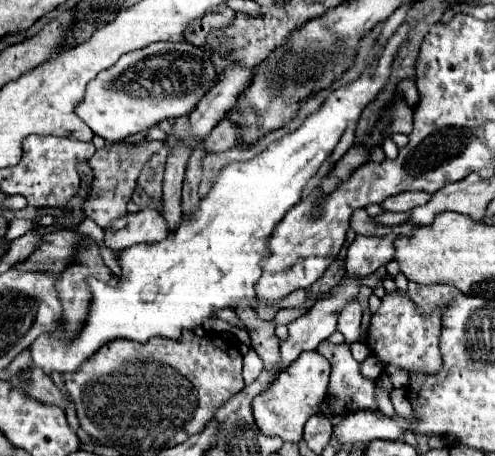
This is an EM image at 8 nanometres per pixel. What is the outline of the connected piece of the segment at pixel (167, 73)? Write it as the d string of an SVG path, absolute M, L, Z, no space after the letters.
M151 43L139 51L123 55L113 67L101 71L89 85L87 95L75 113L91 127L91 131L109 143L127 135L151 129L165 119L189 115L217 81L211 55L191 43Z

